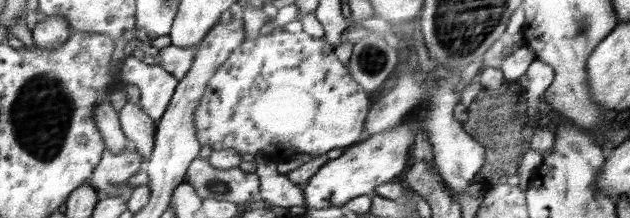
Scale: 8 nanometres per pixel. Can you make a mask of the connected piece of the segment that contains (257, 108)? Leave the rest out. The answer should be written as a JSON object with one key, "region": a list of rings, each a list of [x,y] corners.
{"region":[[[285,29],[280,31],[272,31],[269,34],[259,34],[254,39],[248,38],[234,51],[215,71],[209,85],[207,86],[206,93],[203,95],[198,109],[196,109],[195,123],[198,129],[199,143],[203,146],[212,146],[213,151],[232,149],[240,153],[240,157],[245,153],[252,154],[255,157],[258,155],[265,156],[273,152],[282,153],[287,158],[294,153],[309,153],[311,155],[324,154],[332,149],[348,149],[350,145],[358,145],[359,143],[366,142],[370,136],[365,131],[366,119],[368,111],[368,95],[366,90],[359,83],[350,83],[350,75],[346,71],[346,67],[342,65],[340,59],[334,55],[334,46],[328,42],[320,39],[314,39],[312,36],[302,32],[291,33]]]}

